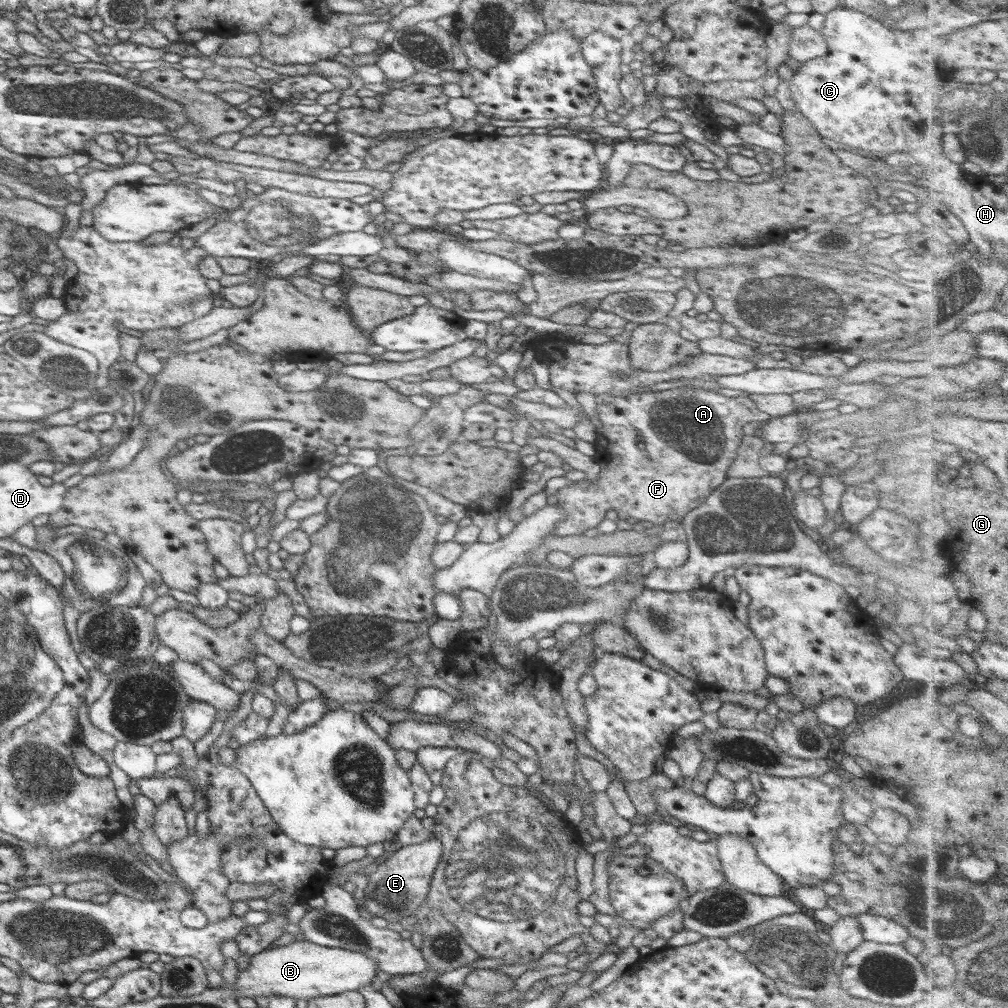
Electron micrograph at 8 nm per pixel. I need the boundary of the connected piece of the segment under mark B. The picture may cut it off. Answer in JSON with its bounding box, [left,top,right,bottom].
[233,941,377,1001]

